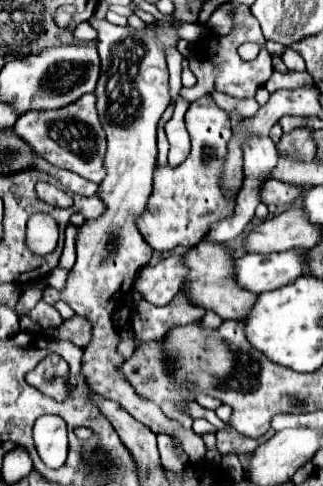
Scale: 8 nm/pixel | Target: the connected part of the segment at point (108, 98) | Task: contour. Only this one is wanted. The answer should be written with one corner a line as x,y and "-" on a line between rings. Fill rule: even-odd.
91,17
89,23
97,31
97,49
101,57
101,77
95,93
99,119
103,121
109,145
105,157
107,177
99,185
99,197
105,201
107,213
81,225
77,237
77,261
61,299
67,301
77,315
83,315
93,323
93,339
83,353
83,375
87,377
91,389
105,399
117,401
129,415
153,429
153,433
175,433
183,441
183,449
189,455
191,465
199,467
205,459
203,439
191,429
179,429
175,421
163,417
157,405
143,401
135,395
135,391
131,391
131,385
119,377
119,369
115,369
115,365
121,365
123,357
117,353
119,333
111,321
115,309
121,307
117,303
131,291
137,271
149,263
153,253
135,229
135,217
143,213
143,205
147,205
147,197
151,195
151,177
157,163
157,123
171,101
165,51
169,47
177,47
181,37
165,19
157,19
157,23
129,33
119,33
119,29
111,27
111,23
97,17

